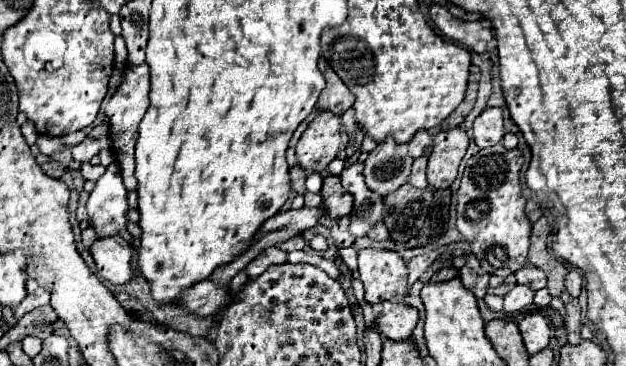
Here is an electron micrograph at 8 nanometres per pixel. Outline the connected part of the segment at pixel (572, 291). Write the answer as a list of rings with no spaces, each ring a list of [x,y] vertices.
[[[572,268],[566,276],[566,292],[572,296],[572,298],[578,298],[580,296],[580,288],[582,288],[582,274],[578,268]]]

